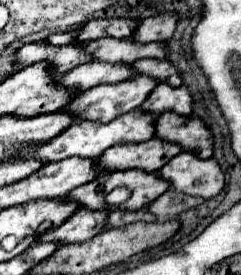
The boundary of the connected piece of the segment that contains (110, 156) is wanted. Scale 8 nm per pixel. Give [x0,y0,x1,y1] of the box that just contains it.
[96,138,180,174]

